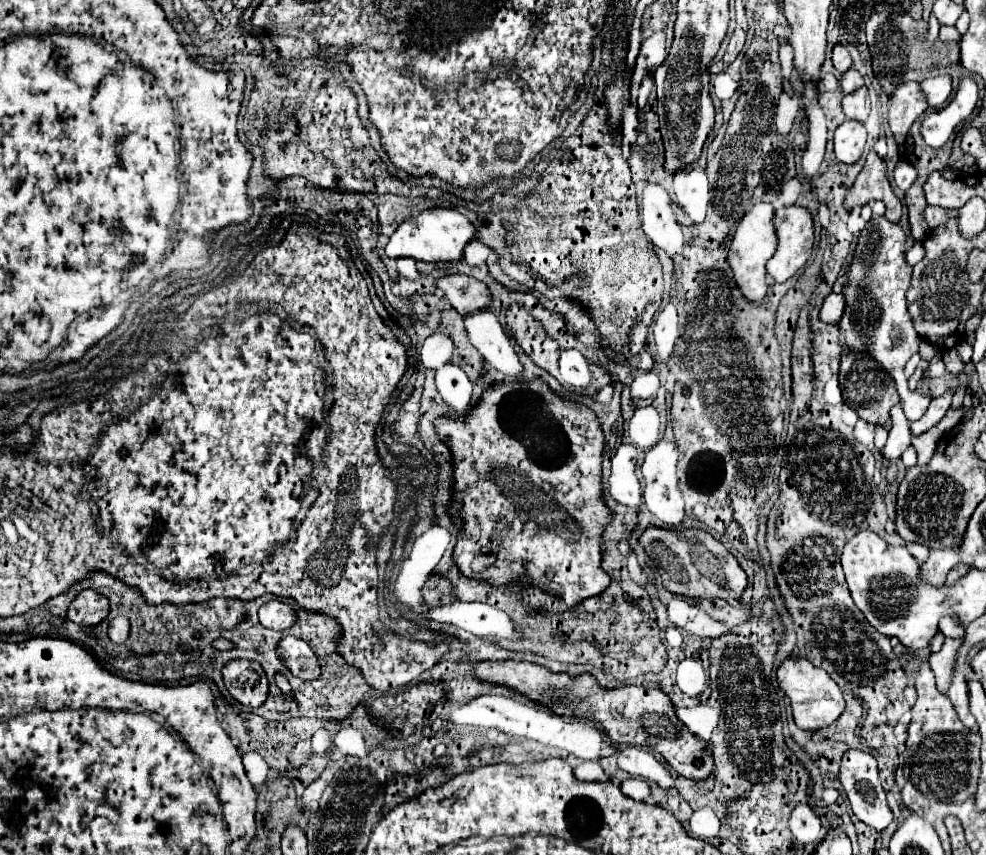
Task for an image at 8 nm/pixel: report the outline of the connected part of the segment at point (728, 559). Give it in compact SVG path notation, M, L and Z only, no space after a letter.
M650 526L642 538L640 544L644 546L644 550L662 564L662 584L668 592L676 594L676 596L690 596L690 598L706 598L706 600L740 600L746 586L748 586L748 576L742 570L742 566L738 564L738 560L726 550L726 546L718 540L714 540L706 530L680 530L678 534L674 534L674 530L658 530L654 526Z

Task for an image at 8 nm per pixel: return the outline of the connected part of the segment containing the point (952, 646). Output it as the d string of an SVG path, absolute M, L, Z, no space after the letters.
M946 638L942 650L936 652L936 654L930 654L930 668L936 676L936 686L944 694L950 686L950 674L954 672L954 658L956 658L956 652L958 652L960 644L962 644L962 640Z

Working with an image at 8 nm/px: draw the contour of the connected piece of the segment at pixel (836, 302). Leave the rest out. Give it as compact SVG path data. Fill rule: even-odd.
M830 294L826 300L824 300L824 306L820 310L820 318L824 322L838 322L842 312L844 312L844 294Z

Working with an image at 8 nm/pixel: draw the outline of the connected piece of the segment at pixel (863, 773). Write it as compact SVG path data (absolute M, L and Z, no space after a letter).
M848 750L842 758L840 782L844 786L844 792L850 800L850 806L852 806L852 812L856 814L856 818L878 832L886 830L888 824L892 822L892 810L886 802L886 794L884 794L884 788L878 778L878 764L876 764L874 756L870 756L868 752L862 752L862 750Z

